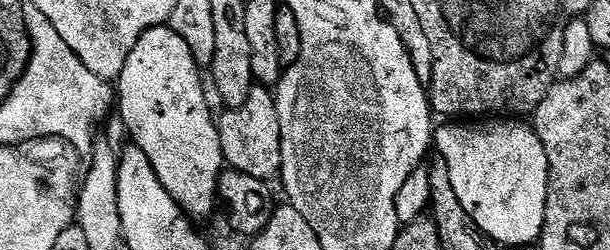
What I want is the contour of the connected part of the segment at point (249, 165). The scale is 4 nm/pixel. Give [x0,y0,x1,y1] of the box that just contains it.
[217,86,283,181]

